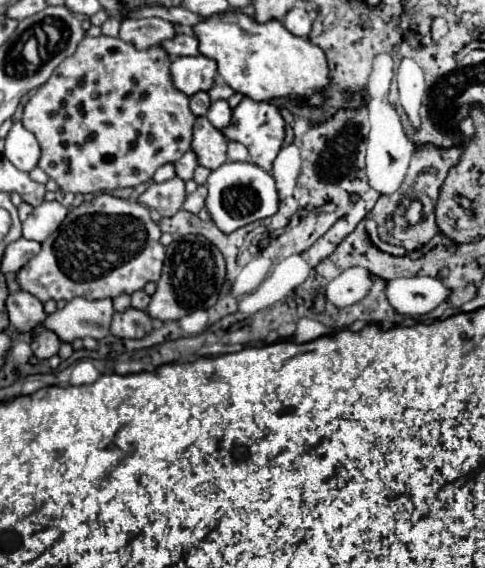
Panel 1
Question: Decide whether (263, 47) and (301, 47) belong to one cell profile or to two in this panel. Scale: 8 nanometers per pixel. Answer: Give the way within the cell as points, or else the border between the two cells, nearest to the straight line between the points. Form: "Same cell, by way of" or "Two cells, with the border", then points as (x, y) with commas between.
Same cell, by way of (283, 50)

